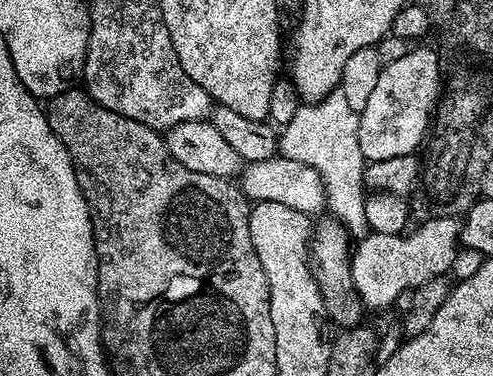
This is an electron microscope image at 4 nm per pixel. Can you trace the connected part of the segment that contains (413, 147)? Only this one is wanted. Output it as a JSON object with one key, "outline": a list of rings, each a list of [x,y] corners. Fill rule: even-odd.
{"outline":[[[413,47],[401,59],[384,64],[377,75],[377,87],[369,95],[369,103],[358,114],[364,158],[380,161],[415,153],[428,136],[440,96],[439,57],[433,50]]]}

